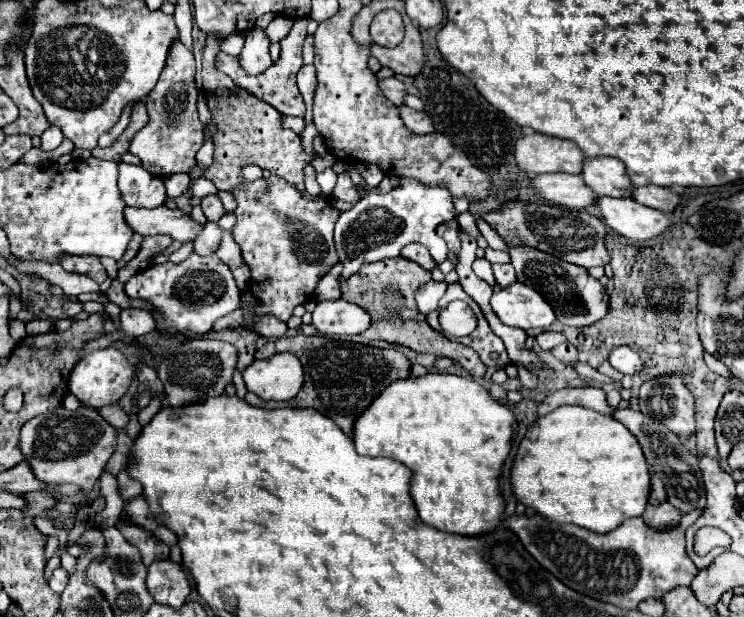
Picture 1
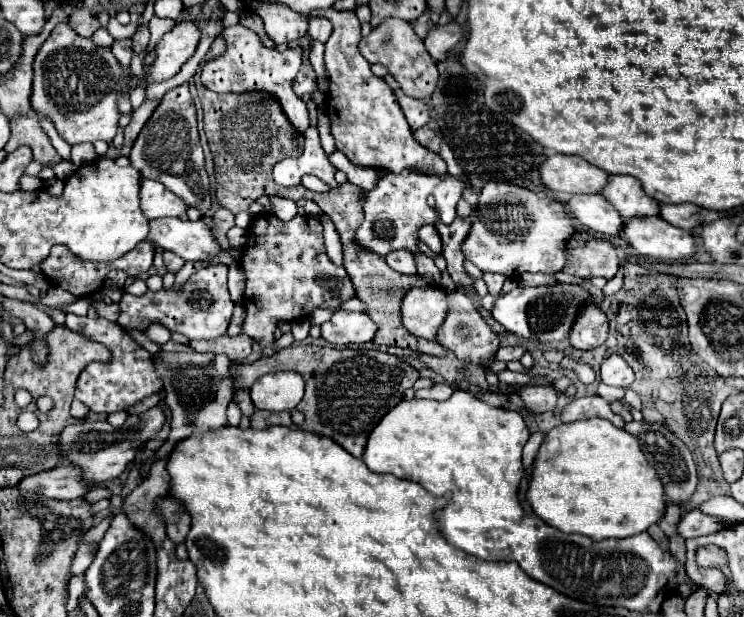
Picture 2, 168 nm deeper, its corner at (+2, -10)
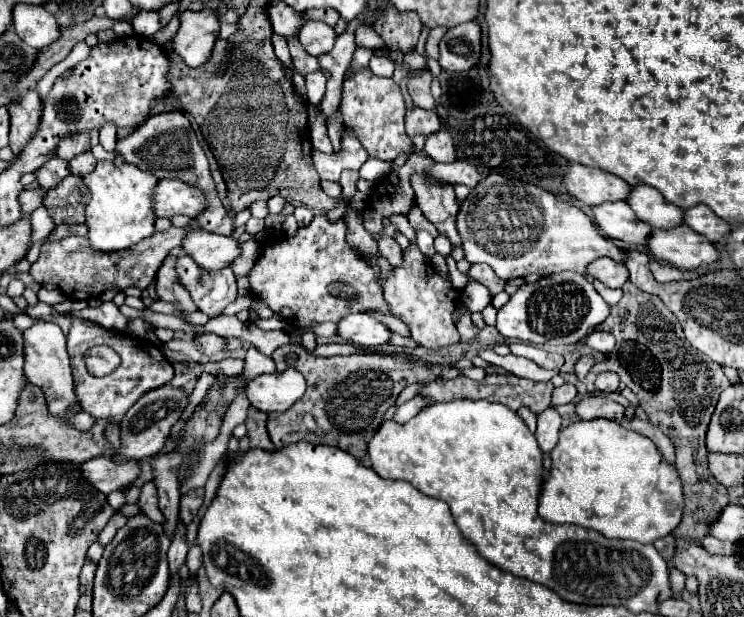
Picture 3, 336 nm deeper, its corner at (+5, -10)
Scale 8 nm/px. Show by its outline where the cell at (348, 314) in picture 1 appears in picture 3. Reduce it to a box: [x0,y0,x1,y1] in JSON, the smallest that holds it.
[337,314,389,346]

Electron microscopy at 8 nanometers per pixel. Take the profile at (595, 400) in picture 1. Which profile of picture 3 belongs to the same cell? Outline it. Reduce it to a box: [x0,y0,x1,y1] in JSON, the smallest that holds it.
[575,396,625,422]

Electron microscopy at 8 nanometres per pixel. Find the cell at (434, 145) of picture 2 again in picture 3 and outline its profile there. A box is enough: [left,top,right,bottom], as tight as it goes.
[423,128,455,162]

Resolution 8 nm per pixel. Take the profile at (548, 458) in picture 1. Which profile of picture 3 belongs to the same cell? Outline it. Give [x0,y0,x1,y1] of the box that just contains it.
[539,420,683,544]

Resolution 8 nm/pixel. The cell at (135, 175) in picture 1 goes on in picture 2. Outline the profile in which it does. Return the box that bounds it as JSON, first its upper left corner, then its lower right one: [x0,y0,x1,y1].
[140,180,186,218]

